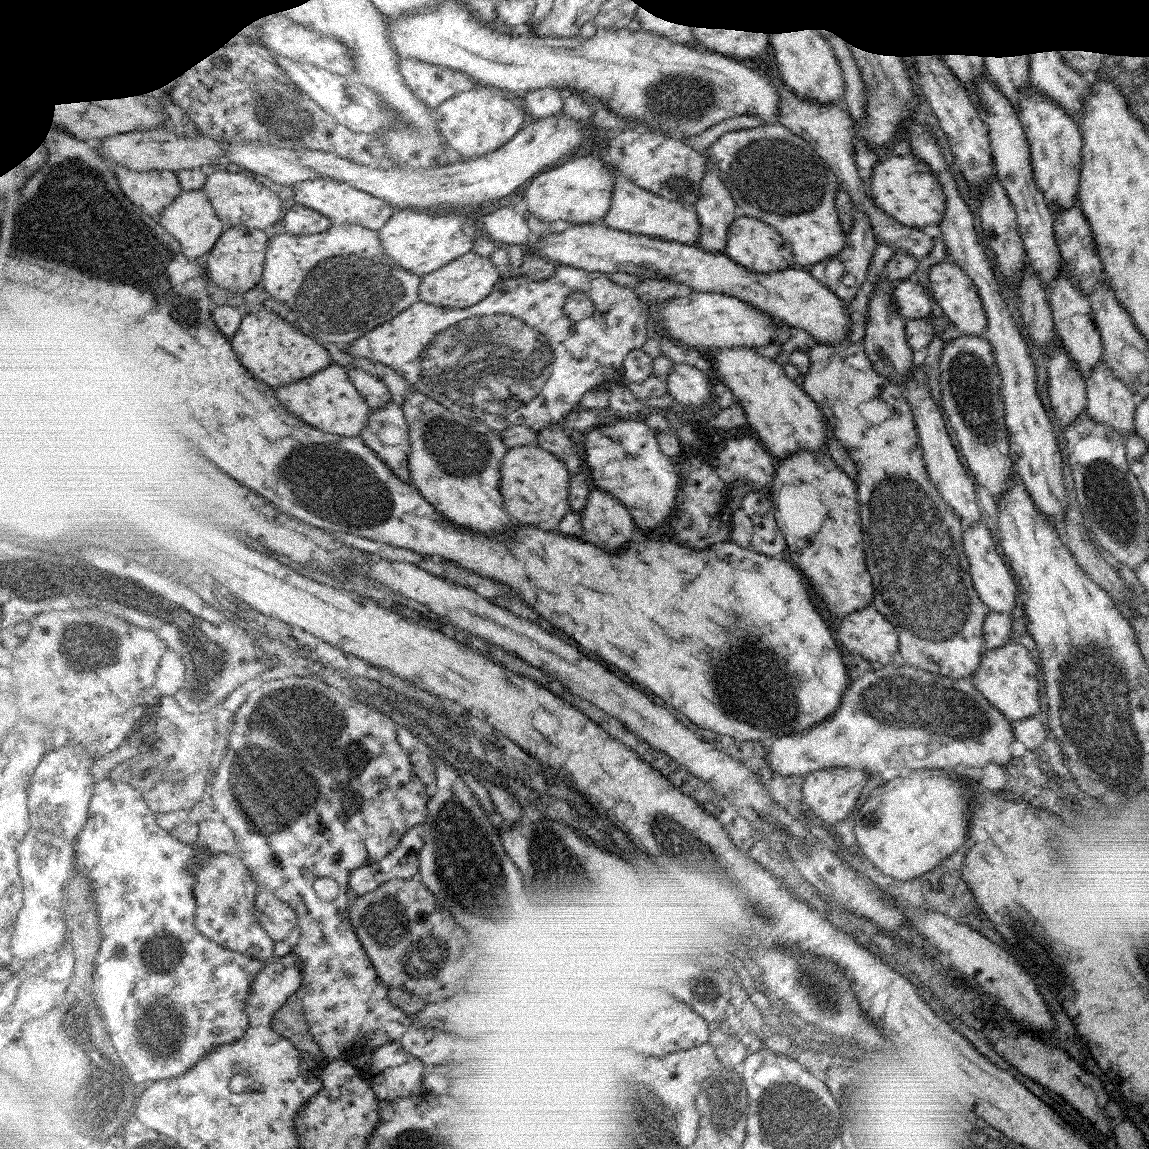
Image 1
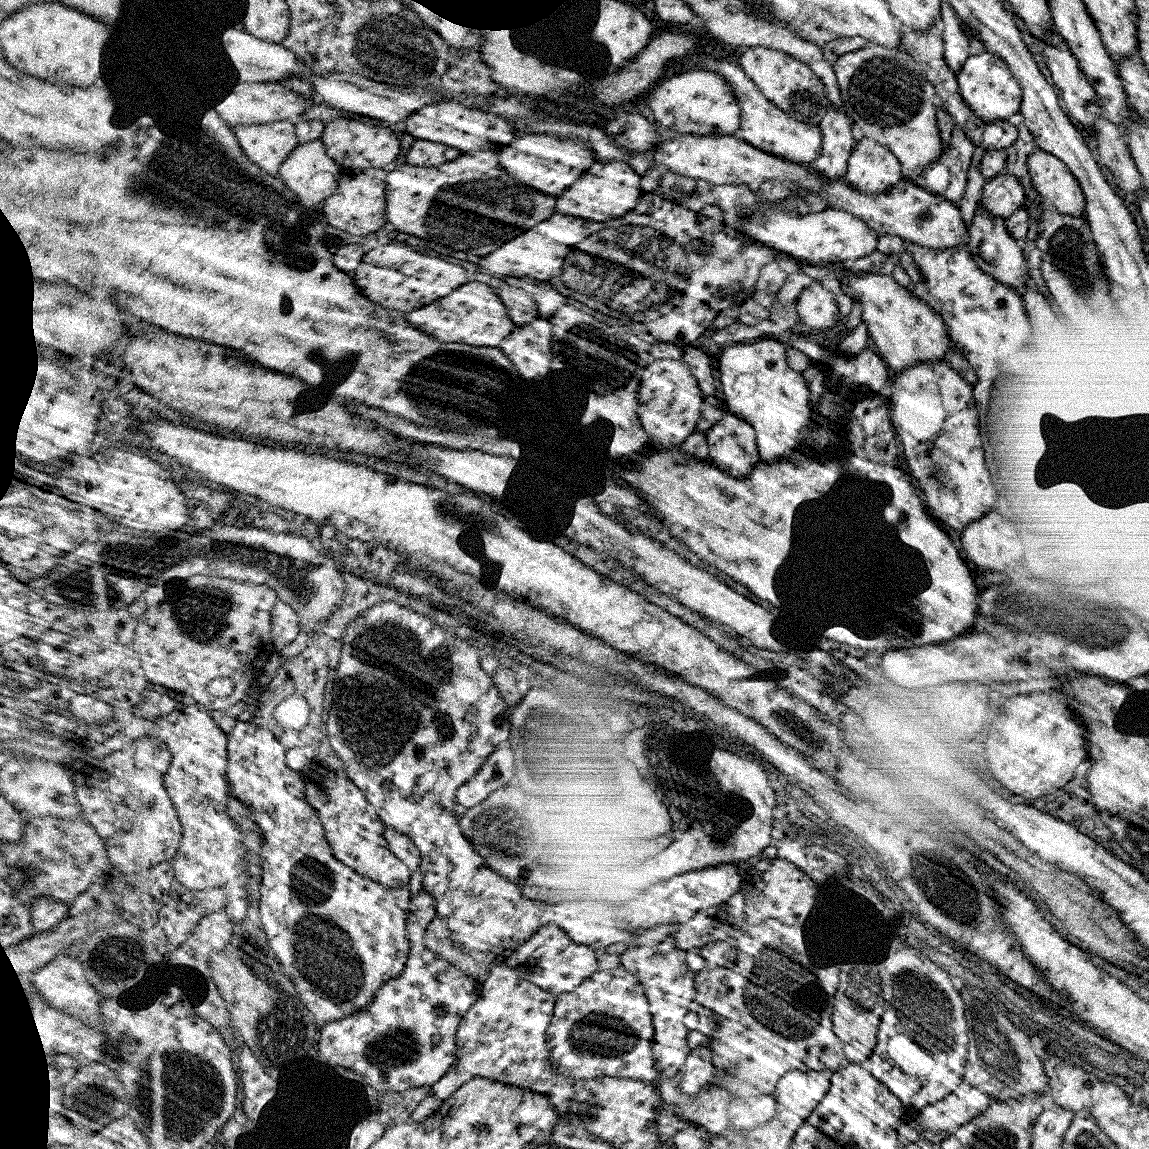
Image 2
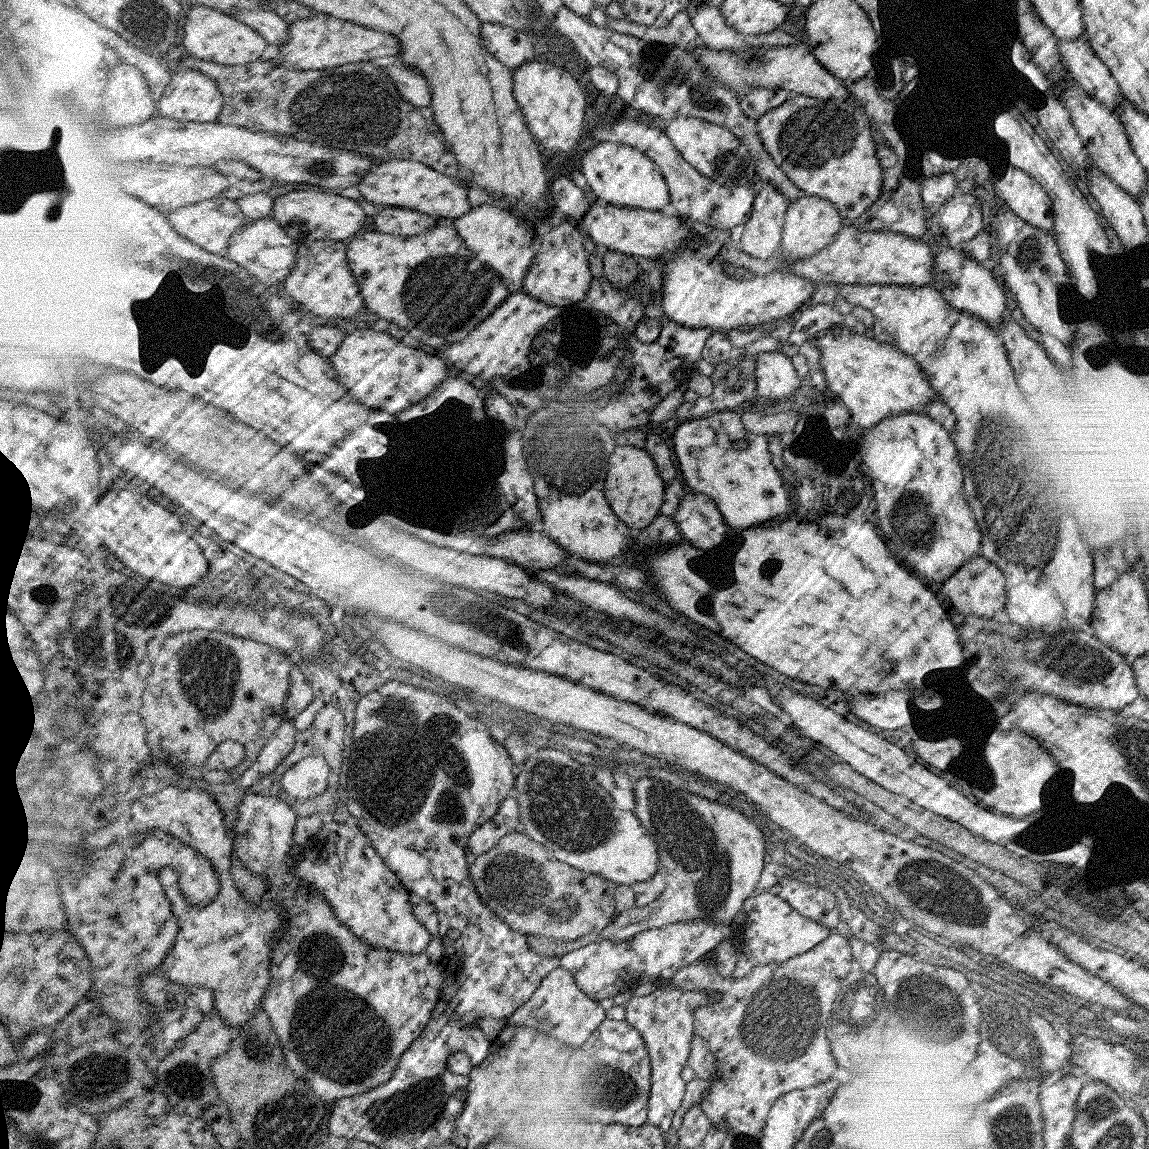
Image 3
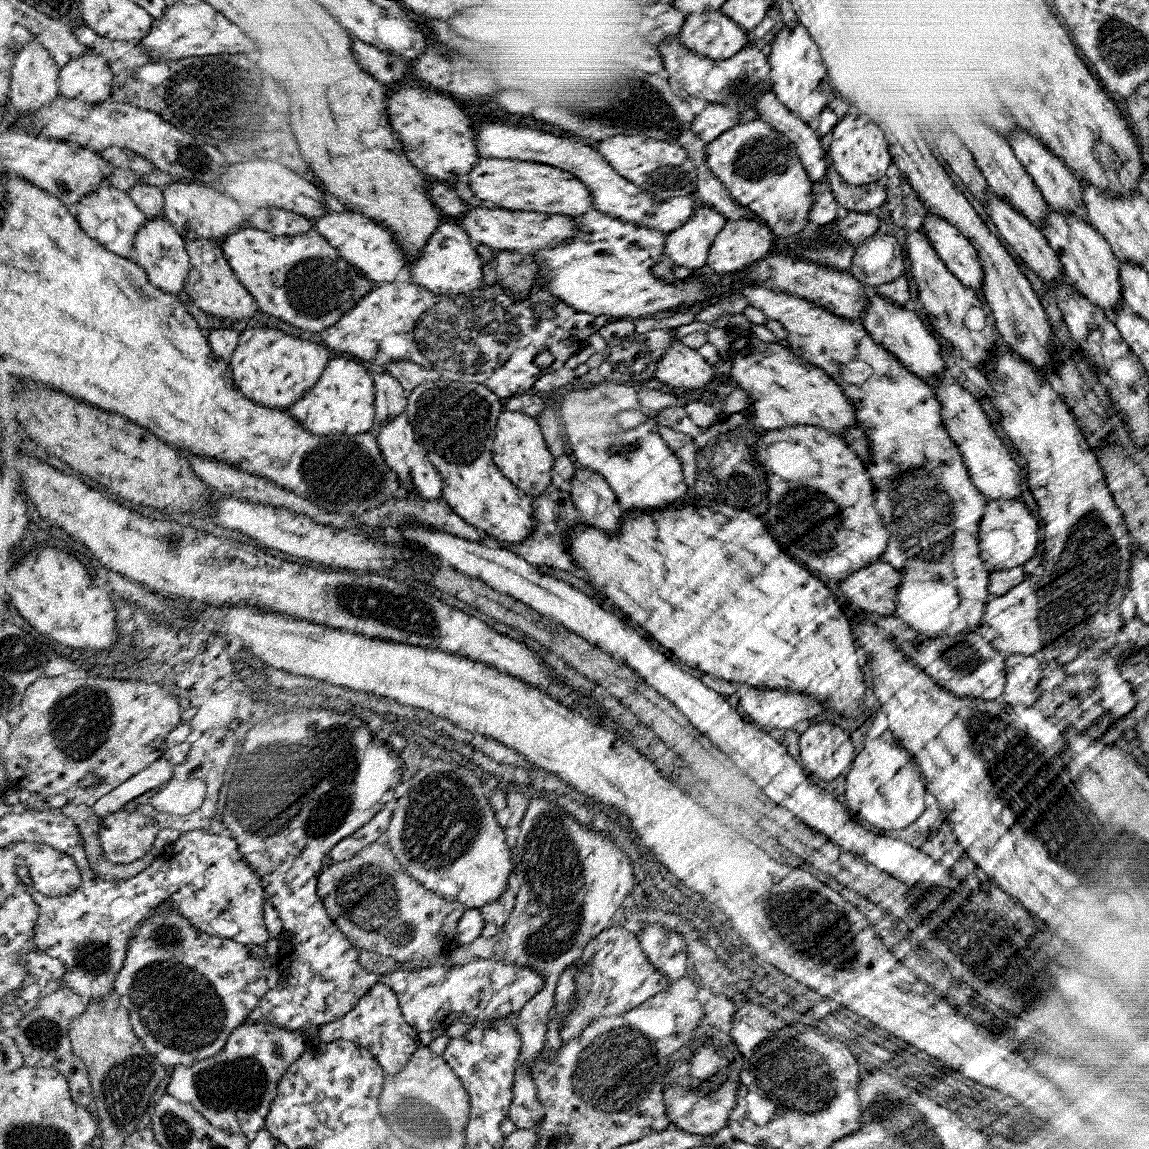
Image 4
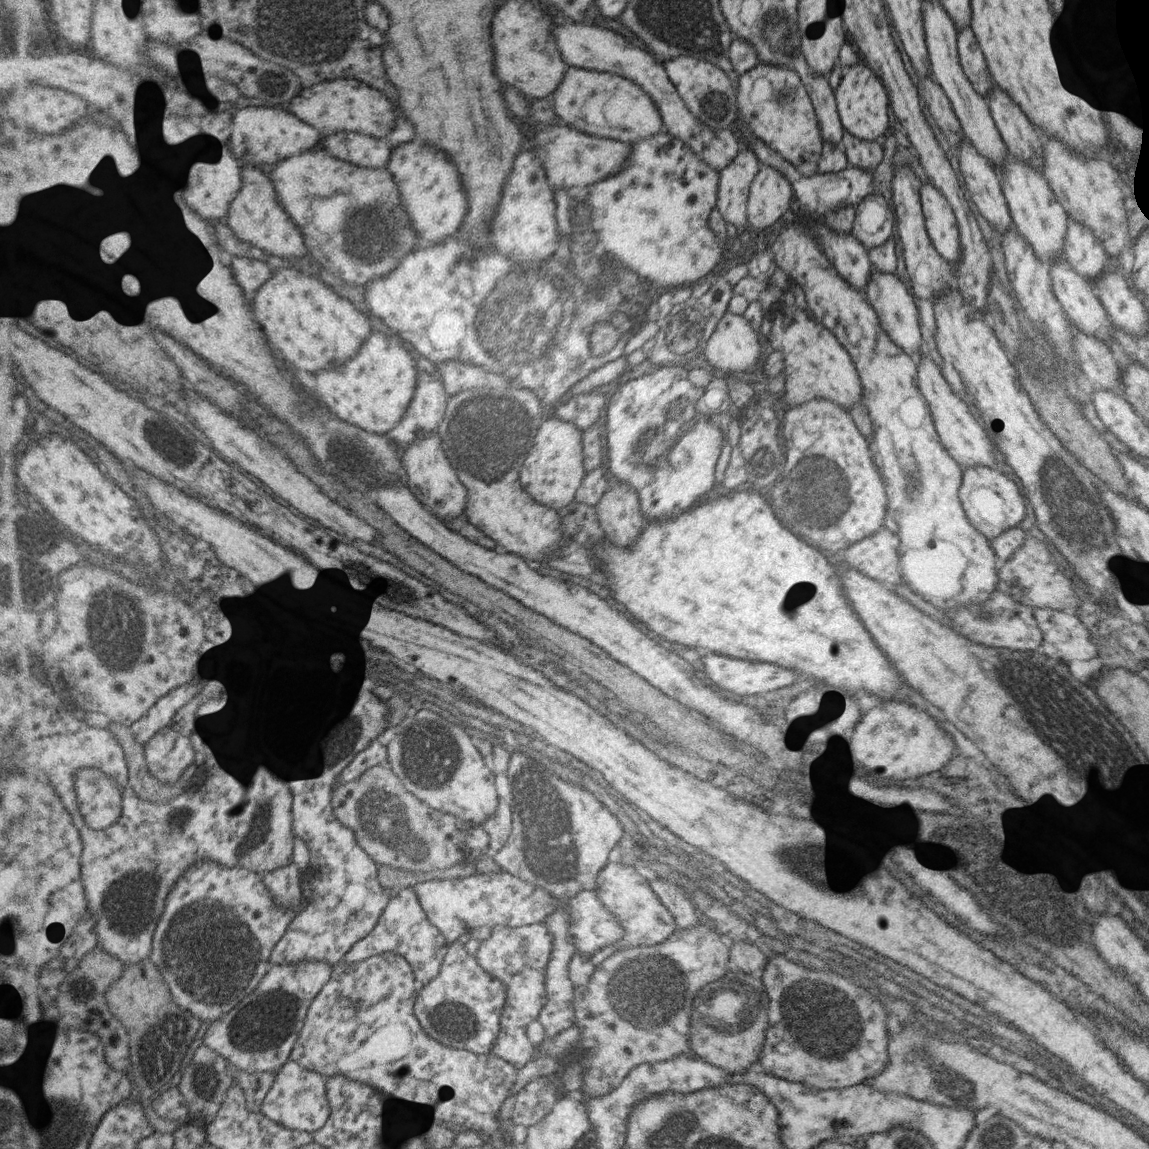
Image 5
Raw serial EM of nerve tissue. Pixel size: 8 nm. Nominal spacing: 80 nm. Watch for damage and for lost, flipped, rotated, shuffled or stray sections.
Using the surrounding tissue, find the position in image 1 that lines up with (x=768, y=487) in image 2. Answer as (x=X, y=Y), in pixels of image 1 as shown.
(x=646, y=571)

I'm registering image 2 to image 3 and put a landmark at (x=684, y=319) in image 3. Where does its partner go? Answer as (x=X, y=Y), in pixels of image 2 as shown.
(x=744, y=242)

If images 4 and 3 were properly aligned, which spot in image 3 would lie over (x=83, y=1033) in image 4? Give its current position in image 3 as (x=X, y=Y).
(x=232, y=1080)

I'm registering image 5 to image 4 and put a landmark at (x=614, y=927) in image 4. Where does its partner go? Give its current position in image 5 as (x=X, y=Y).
(x=616, y=861)

